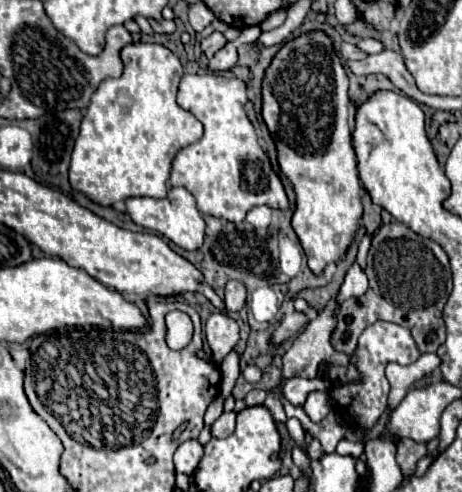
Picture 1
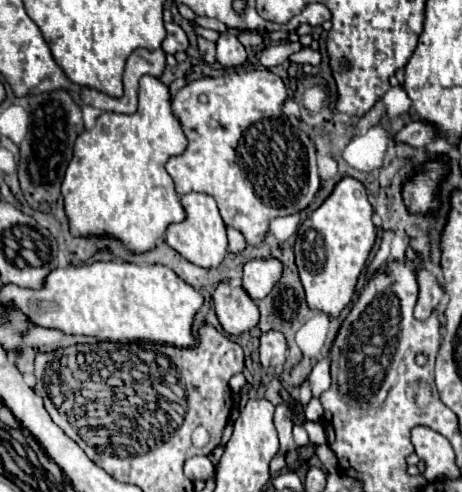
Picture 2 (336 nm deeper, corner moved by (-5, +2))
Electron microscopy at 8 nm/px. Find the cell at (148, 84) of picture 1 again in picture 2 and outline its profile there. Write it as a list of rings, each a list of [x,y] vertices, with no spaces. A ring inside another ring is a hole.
[[[154,76],[140,78],[140,104],[134,114],[102,112],[96,120],[96,128],[84,130],[74,144],[74,158],[68,164],[62,196],[66,214],[70,218],[70,232],[82,234],[110,234],[128,246],[130,252],[146,252],[164,240],[164,230],[172,222],[184,220],[184,208],[180,196],[174,190],[172,178],[166,172],[166,162],[174,156],[184,154],[188,140],[182,124],[172,112],[168,86]]]

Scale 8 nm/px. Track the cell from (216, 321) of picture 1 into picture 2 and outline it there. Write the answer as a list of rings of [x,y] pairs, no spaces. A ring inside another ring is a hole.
[[[226,282],[218,284],[216,292],[212,294],[216,316],[222,328],[230,336],[238,336],[248,332],[258,324],[258,306],[242,288],[230,288]]]

